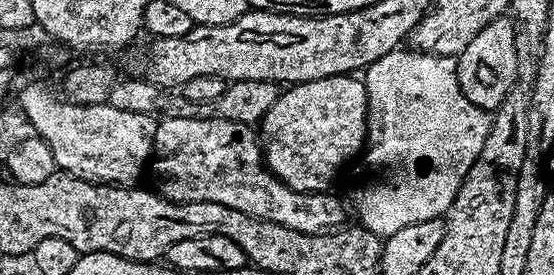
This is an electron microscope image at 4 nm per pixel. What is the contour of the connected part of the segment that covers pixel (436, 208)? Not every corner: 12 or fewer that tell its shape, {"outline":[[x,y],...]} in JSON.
{"outline":[[456,59],[367,69],[379,238],[448,213],[487,142]]}

